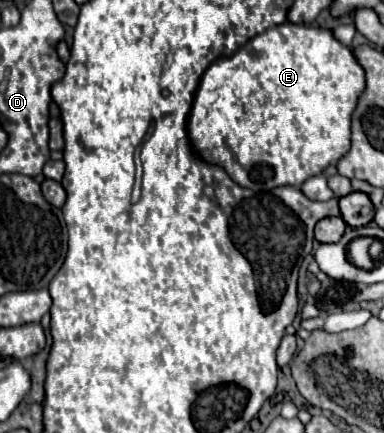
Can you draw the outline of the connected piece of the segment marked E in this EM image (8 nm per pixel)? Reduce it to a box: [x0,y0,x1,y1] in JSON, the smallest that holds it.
[187,21,365,191]

